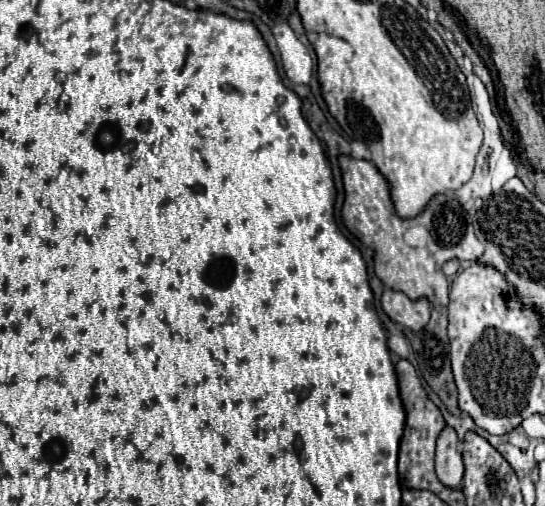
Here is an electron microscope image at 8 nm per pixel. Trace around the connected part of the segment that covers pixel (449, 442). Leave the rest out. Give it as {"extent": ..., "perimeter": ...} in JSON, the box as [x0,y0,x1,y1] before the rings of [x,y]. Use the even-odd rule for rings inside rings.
{"extent":[435,427,463,489],"perimeter":[[[443,427],[437,437],[437,453],[435,453],[435,471],[443,485],[459,489],[463,481],[463,461],[457,451],[457,433],[453,427]]]}

